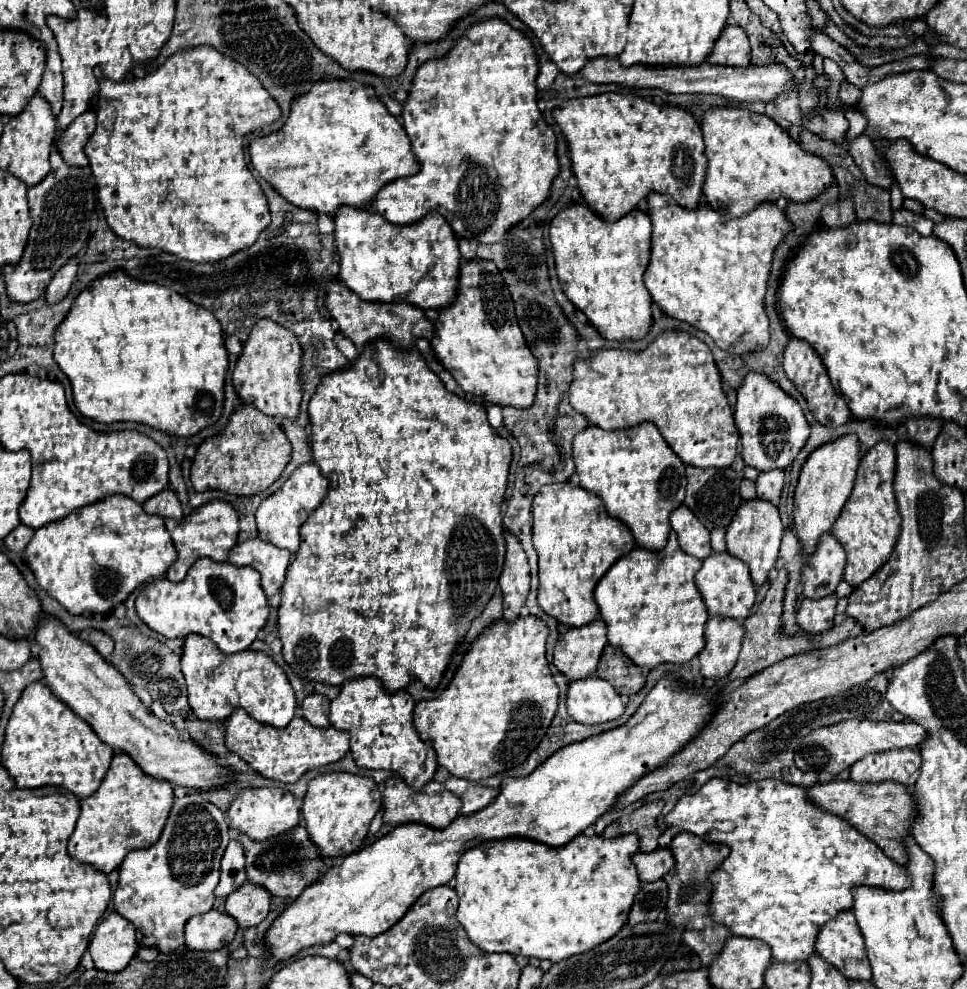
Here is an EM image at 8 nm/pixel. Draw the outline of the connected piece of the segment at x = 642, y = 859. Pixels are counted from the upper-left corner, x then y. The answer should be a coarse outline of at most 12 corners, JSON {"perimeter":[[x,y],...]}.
{"perimeter":[[669,847],[633,855],[641,883],[663,879],[675,865]]}

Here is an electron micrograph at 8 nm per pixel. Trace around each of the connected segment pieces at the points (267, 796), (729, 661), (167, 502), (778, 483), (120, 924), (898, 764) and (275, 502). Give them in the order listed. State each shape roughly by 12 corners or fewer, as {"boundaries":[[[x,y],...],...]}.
{"boundaries":[[[243,789],[231,827],[267,841],[299,825],[285,789]],[[707,621],[699,653],[703,677],[733,671],[743,633],[737,621]],[[169,489],[147,501],[143,509],[149,515],[181,519],[177,495]],[[781,469],[759,473],[759,499],[777,507],[785,473]],[[119,913],[93,933],[97,969],[119,973],[137,953],[135,929]],[[919,751],[867,755],[851,767],[853,783],[895,781],[913,787]],[[301,465],[257,509],[259,539],[297,553],[329,481]]]}

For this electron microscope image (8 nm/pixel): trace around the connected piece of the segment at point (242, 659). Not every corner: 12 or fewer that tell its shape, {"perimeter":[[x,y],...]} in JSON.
{"perimeter":[[185,639],[181,671],[197,719],[241,707],[283,729],[297,701],[265,653]]}

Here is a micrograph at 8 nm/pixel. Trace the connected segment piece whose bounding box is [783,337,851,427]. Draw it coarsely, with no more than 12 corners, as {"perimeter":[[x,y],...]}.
{"perimeter":[[791,339],[783,361],[789,381],[821,425],[851,413],[811,345]]}

